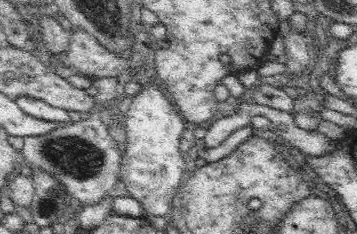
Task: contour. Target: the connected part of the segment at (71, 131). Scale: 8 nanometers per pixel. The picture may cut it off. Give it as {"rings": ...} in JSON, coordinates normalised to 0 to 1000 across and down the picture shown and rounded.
{"rings":[[[246,483],[227,513],[182,543],[165,538],[134,573],[62,585],[62,598],[67,632],[59,645],[59,679],[70,718],[109,718],[112,731],[132,735],[154,765],[165,765],[204,868],[230,863],[232,876],[266,876],[303,838],[305,812],[336,786],[333,726],[342,658],[333,650],[331,607],[305,577],[300,538],[280,517],[272,483]]]}

